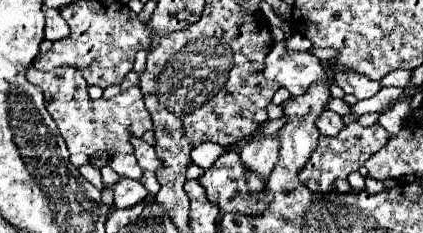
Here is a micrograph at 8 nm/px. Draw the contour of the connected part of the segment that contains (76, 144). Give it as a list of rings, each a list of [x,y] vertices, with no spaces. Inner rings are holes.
[[[29,66],[27,80],[35,86],[39,86],[45,94],[45,108],[55,120],[61,136],[67,142],[67,148],[71,154],[83,152],[89,158],[95,154],[107,154],[107,158],[113,158],[115,154],[133,154],[131,138],[141,138],[147,130],[153,130],[151,116],[143,104],[143,96],[139,86],[131,86],[129,90],[113,96],[113,98],[99,98],[89,100],[87,96],[87,82],[79,74],[79,70],[67,66],[51,72],[41,72]]]

